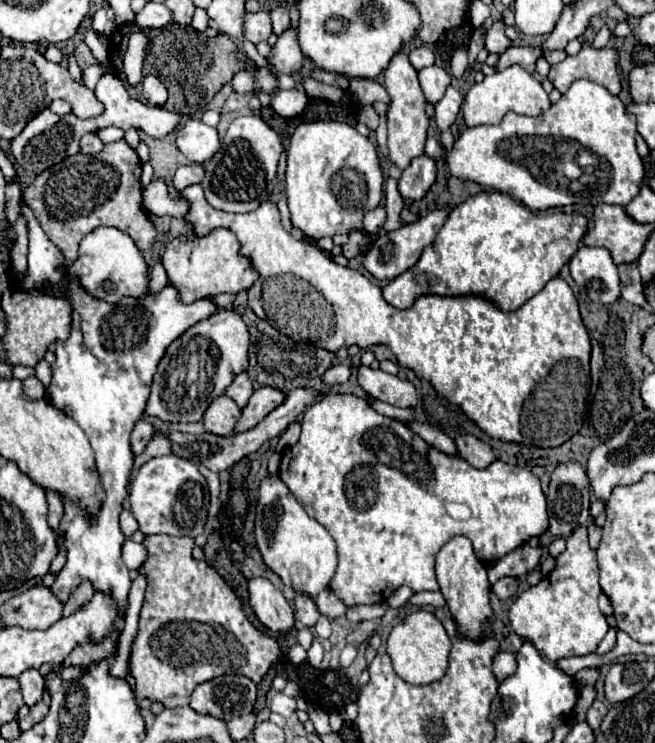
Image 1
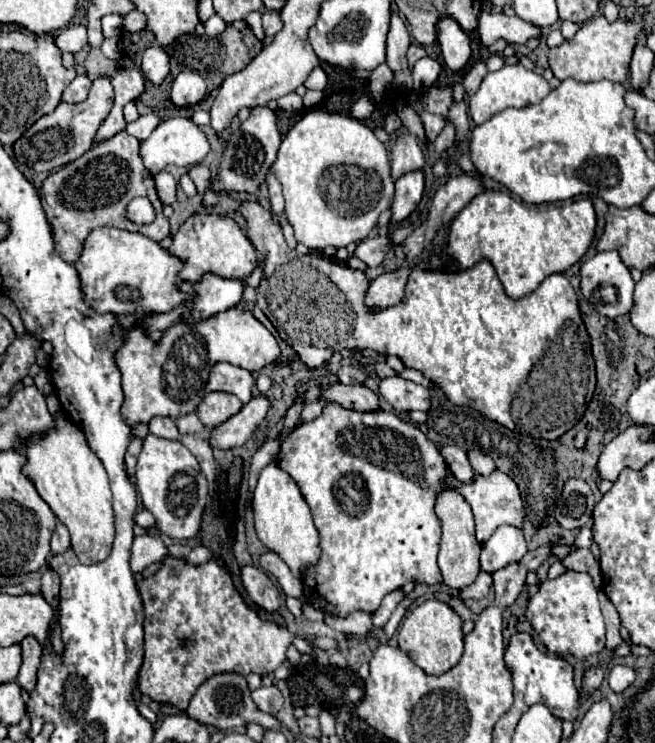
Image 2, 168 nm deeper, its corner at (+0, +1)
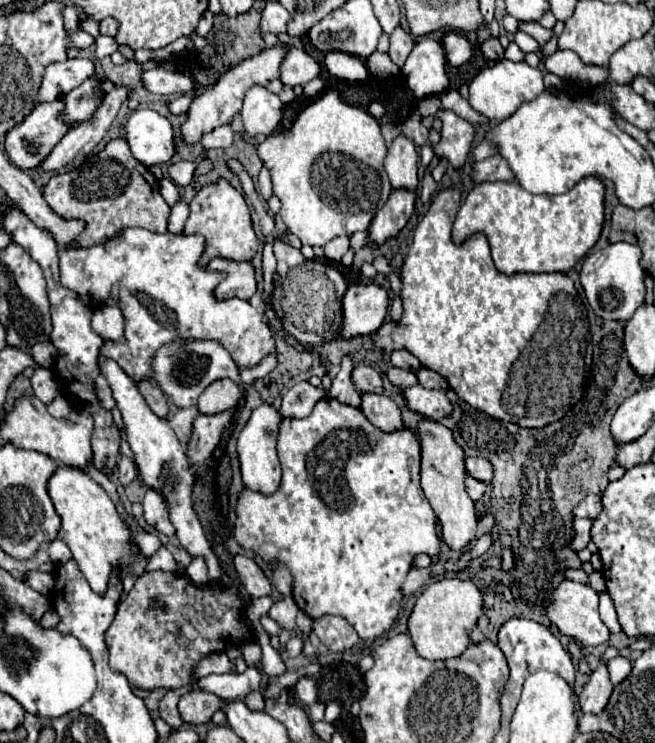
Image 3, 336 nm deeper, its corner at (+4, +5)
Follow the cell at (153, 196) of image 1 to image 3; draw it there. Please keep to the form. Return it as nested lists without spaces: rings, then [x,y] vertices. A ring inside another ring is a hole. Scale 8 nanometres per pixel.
[[[253,86],[245,94],[245,102],[241,110],[245,124],[243,140],[251,146],[259,146],[263,138],[271,136],[271,132],[281,120],[281,114],[283,114],[281,100],[275,94],[271,94],[267,88]]]

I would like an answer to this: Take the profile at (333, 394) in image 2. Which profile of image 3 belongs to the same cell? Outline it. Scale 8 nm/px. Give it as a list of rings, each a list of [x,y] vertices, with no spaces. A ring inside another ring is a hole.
[[[361,392],[361,406],[359,408],[363,410],[363,414],[367,416],[367,420],[371,424],[375,424],[377,428],[381,428],[385,432],[393,432],[393,430],[403,428],[399,406],[393,400],[389,400],[385,394]]]

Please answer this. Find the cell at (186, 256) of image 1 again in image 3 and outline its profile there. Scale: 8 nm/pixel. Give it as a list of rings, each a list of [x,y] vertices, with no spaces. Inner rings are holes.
[[[223,178],[215,184],[203,186],[189,204],[189,218],[183,234],[199,234],[205,238],[205,250],[199,258],[199,266],[207,266],[213,258],[227,258],[233,262],[249,262],[257,254],[257,236],[251,226],[249,208],[245,198]]]

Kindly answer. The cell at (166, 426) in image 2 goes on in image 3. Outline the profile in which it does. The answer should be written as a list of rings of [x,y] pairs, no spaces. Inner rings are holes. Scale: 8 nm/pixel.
[[[141,380],[139,386],[141,386],[139,390],[141,390],[141,394],[143,394],[147,406],[151,406],[151,410],[153,410],[159,418],[167,418],[167,414],[169,414],[169,400],[167,400],[165,394],[159,390],[159,386],[155,386],[155,384],[149,382],[149,380]]]

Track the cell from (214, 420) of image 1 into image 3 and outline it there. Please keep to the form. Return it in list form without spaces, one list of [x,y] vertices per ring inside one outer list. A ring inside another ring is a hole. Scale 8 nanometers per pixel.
[[[217,380],[203,390],[197,408],[201,414],[219,414],[229,408],[235,408],[239,396],[241,390],[231,380]]]

